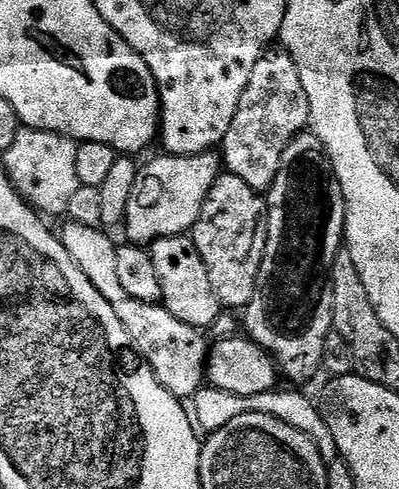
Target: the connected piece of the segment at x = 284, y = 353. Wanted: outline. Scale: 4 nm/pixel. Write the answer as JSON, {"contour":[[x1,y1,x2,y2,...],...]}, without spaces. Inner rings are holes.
{"contour":[[313,131,302,132,285,152,277,181,268,189,267,203,269,241,255,298,243,312,243,328,248,339,277,361,284,379,305,386,301,384,320,370,325,343,334,331,333,267,345,238,341,183,323,142]]}

